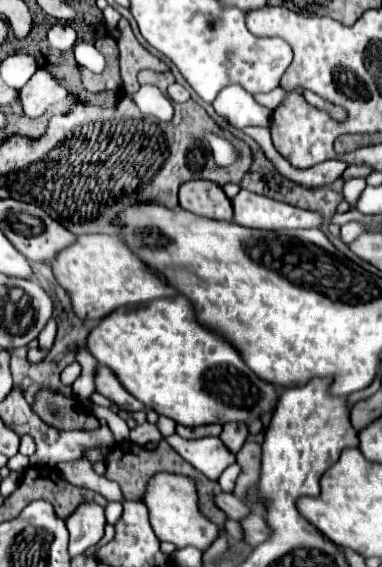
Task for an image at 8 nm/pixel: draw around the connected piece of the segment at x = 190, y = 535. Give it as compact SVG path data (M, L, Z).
M162 472L162 474L156 474L154 478L150 478L146 496L144 496L144 504L148 506L150 526L152 526L154 534L160 540L176 544L178 548L196 546L198 550L206 550L210 546L210 542L214 542L214 538L220 532L220 528L216 524L212 524L198 508L196 482L182 474Z

